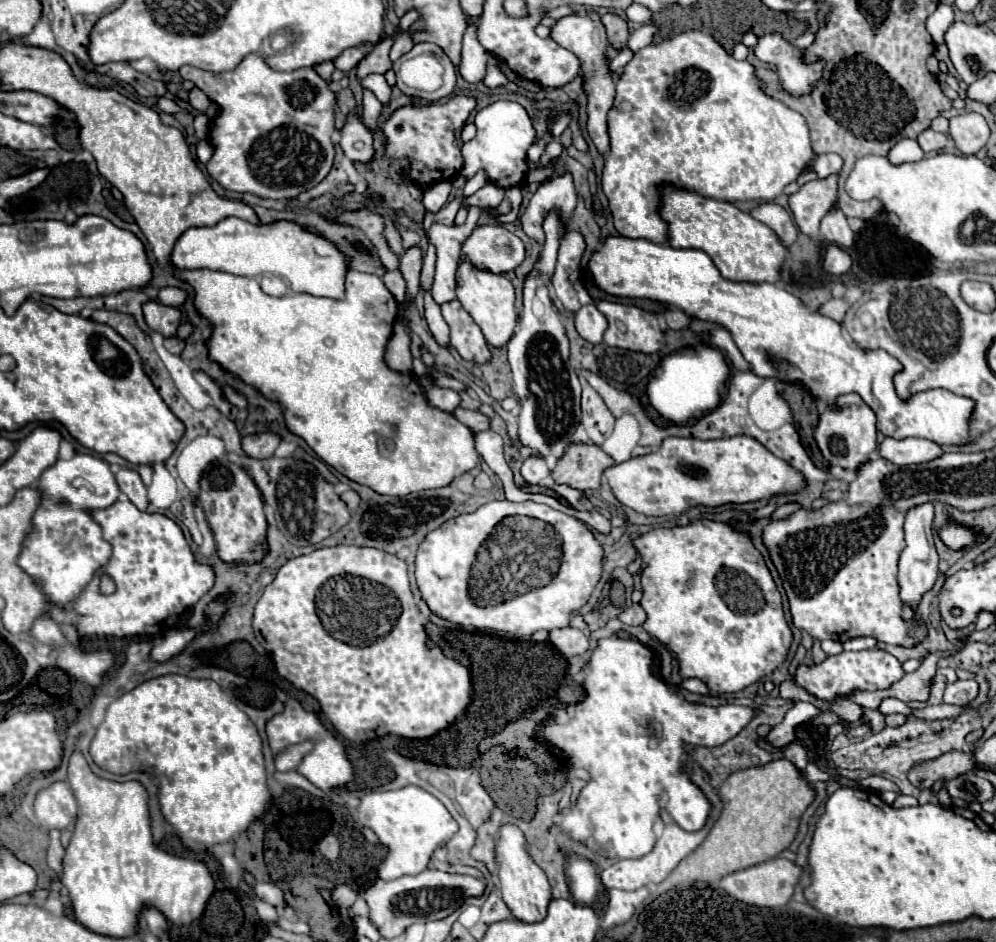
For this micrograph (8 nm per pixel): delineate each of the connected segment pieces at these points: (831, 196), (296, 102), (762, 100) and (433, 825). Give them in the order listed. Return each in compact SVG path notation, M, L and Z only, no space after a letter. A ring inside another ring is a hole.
M838 173L808 181L800 187L794 195L790 195L788 205L794 213L794 221L798 229L818 241L818 225L820 219L834 207L836 203L836 189L838 189Z
M248 55L236 69L226 73L208 73L198 67L184 65L180 69L182 79L190 79L200 87L214 103L220 105L220 115L210 125L210 141L214 155L206 165L206 171L224 189L238 193L254 193L266 199L292 199L310 187L316 187L332 169L334 161L334 115L336 95L328 83L312 69L302 67L290 73L274 71L264 63L260 55Z
M686 31L686 33L680 33L678 37L662 41L658 45L648 45L648 47L634 53L634 57L624 65L622 75L616 83L616 99L614 99L612 109L608 111L608 137L610 137L610 151L604 157L602 191L610 203L614 227L624 237L630 237L630 239L642 237L642 239L648 239L654 243L664 243L666 235L668 235L668 227L658 215L658 191L656 191L656 187L662 181L670 181L678 187L694 189L704 197L712 197L712 199L720 199L720 201L752 201L752 199L774 201L784 191L784 187L788 183L796 181L796 177L818 159L818 155L810 147L810 135L808 135L808 127L806 127L804 117L800 113L784 107L784 103L766 97L764 91L760 89L760 83L754 77L754 67L748 61L736 61L732 55L728 55L724 51L724 47L718 41L714 41L710 35L706 35L702 31Z
M416 785L364 795L358 807L358 823L370 827L386 847L386 855L378 867L378 877L382 879L396 879L400 875L416 875L424 871L434 851L458 831L458 823L448 809L434 795Z

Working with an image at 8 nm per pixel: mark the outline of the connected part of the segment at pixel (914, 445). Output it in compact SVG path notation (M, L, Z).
M886 437L880 447L878 447L878 453L904 467L904 465L912 465L912 463L926 463L928 459L936 459L936 455L942 455L942 449L940 445L928 441L928 439L892 439L892 437Z

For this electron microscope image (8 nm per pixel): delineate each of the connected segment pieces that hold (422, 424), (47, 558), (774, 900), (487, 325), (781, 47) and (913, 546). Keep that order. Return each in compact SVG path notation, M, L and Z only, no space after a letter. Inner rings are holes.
M210 269L176 273L196 289L194 303L198 311L214 323L208 341L210 359L238 373L266 397L278 399L284 405L286 427L300 435L336 471L372 487L376 493L408 495L444 487L480 463L480 455L474 449L474 433L452 413L430 407L416 377L386 367L384 349L398 317L398 303L378 275L348 271L346 297L336 301L304 293L270 297L260 289L260 283L250 277Z
M76 453L72 459L58 459L42 473L38 487L44 495L44 501L34 515L36 531L24 541L24 551L18 563L24 571L28 571L28 575L36 577L42 583L42 591L52 601L66 605L78 597L96 569L100 569L110 559L112 547L102 539L100 526L91 524L88 509L110 507L114 501L118 501L120 487L114 473L110 471L110 465L104 459L86 453ZM76 477L86 479L92 489L76 489L72 485Z
M776 857L776 859L768 859L764 863L758 863L758 865L752 865L748 869L726 875L720 881L720 887L728 895L732 895L734 899L740 899L742 903L752 903L752 905L758 905L758 907L782 907L792 899L794 887L800 881L802 873L804 871L798 863L784 859L784 857Z
M462 261L456 273L456 297L462 303L462 307L472 315L472 319L478 323L480 331L484 333L486 341L492 347L500 349L508 343L518 323L518 315L514 309L514 287L504 275L480 271L468 261Z
M768 33L758 39L754 53L760 61L774 67L780 77L782 89L792 97L810 95L812 89L822 81L826 61L816 59L812 63L804 61L806 51L798 49L794 43L786 41L780 33Z
M930 503L914 507L906 515L904 531L906 531L906 549L900 555L900 573L898 573L898 585L900 585L900 597L904 603L904 619L912 621L918 613L922 597L934 587L938 579L938 553L934 545L934 507Z

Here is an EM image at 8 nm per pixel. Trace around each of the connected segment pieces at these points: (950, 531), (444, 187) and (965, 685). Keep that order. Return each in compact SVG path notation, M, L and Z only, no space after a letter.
M948 521L948 525L944 529L940 529L940 537L950 549L962 549L962 547L976 543L976 537L972 535L972 531L956 525L954 521Z
M443 181L431 185L424 193L424 207L432 213L438 213L444 207L444 203L448 202L451 192L452 185L450 182Z
M966 679L966 681L954 681L946 687L944 691L944 703L954 705L954 703L970 703L978 695L978 683L976 679Z

